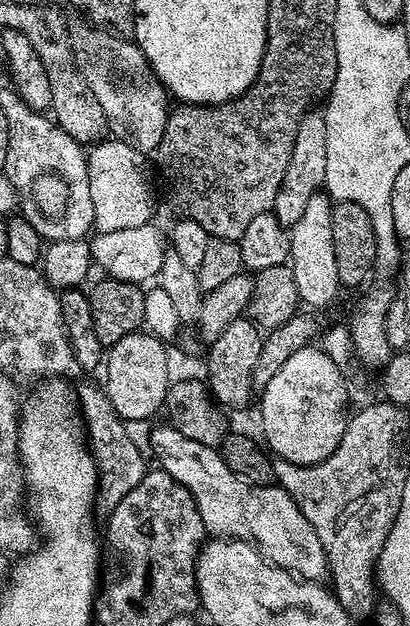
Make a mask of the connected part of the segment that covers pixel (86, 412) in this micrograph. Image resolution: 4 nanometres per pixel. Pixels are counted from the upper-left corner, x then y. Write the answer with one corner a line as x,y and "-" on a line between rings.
102,384
83,385
77,389
77,405
85,424
89,451
99,471
97,509
100,514
107,515
117,507
117,503
121,503
121,499
125,499
125,495
129,495
129,491
133,491
133,487
137,487
137,483
141,483
143,476
149,472
149,465
143,462
144,450
134,445
124,420
115,413

